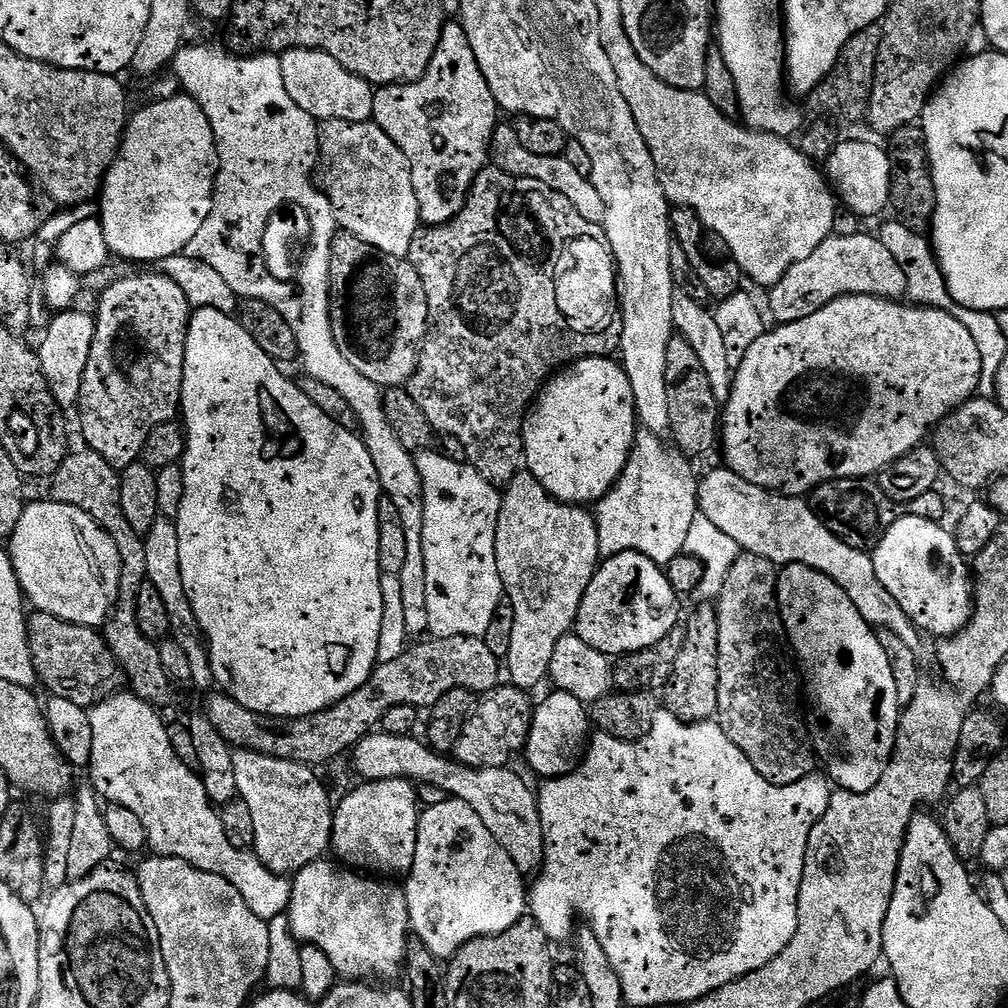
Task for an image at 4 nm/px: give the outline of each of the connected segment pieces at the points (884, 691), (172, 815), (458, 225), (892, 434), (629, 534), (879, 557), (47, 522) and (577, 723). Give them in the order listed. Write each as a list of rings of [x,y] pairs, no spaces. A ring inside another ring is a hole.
[[[789,564],[779,573],[776,582],[776,600],[780,604],[780,618],[784,621],[784,631],[787,639],[790,641],[798,660],[798,655],[800,655],[800,660],[804,663],[805,670],[808,671],[808,684],[806,680],[806,688],[807,691],[808,688],[812,691],[812,704],[816,707],[814,751],[817,757],[822,761],[822,764],[828,767],[829,773],[827,772],[827,775],[830,777],[831,783],[836,786],[841,784],[844,787],[841,789],[845,793],[859,794],[874,790],[874,786],[878,786],[878,782],[882,778],[886,766],[892,760],[892,751],[896,745],[896,731],[900,725],[900,713],[902,711],[902,705],[898,702],[898,690],[894,687],[894,670],[890,670],[890,662],[892,660],[888,657],[886,650],[882,646],[877,629],[864,621],[862,614],[858,614],[854,602],[850,602],[848,595],[834,581],[826,578],[826,574],[822,574],[818,570],[807,568],[805,564]]]
[[[124,690],[107,696],[101,704],[95,704],[91,708],[88,721],[90,730],[93,731],[93,754],[90,763],[92,787],[109,805],[117,804],[138,814],[142,826],[146,826],[147,847],[152,848],[151,851],[155,855],[173,856],[190,862],[198,870],[206,870],[210,874],[226,878],[226,882],[230,882],[230,886],[234,886],[234,890],[238,890],[238,894],[246,898],[246,906],[250,906],[250,910],[254,910],[258,918],[269,921],[285,915],[292,901],[292,880],[287,876],[279,876],[277,872],[271,872],[257,858],[255,851],[230,846],[226,834],[222,831],[219,811],[206,794],[200,776],[193,769],[186,767],[174,754],[174,746],[170,746],[168,737],[168,724],[156,712],[159,711],[147,700]]]
[[[486,166],[474,178],[472,188],[464,197],[460,213],[445,224],[420,227],[414,234],[414,242],[410,242],[406,259],[418,270],[428,299],[428,334],[424,338],[416,362],[416,372],[408,379],[406,391],[410,398],[414,398],[414,402],[418,402],[419,409],[429,419],[433,430],[458,438],[458,442],[462,442],[467,463],[476,468],[478,474],[486,478],[486,482],[507,486],[522,468],[524,417],[549,377],[578,360],[591,356],[611,357],[620,347],[624,317],[620,315],[618,273],[616,262],[612,258],[612,248],[608,244],[608,236],[601,225],[586,222],[586,218],[582,218],[582,214],[578,214],[578,210],[570,206],[570,201],[562,198],[562,194],[550,190],[546,182],[534,182],[534,178],[518,178],[514,174],[506,174],[501,168]],[[580,272],[588,272],[588,277],[584,277]]]
[[[843,296],[810,314],[810,318],[802,318],[798,322],[790,322],[764,331],[746,356],[742,364],[734,370],[732,389],[722,408],[722,448],[724,444],[723,463],[734,474],[746,478],[754,486],[764,488],[782,496],[803,497],[811,493],[813,488],[826,483],[827,480],[859,480],[875,477],[883,468],[888,468],[907,452],[921,447],[925,443],[924,435],[931,433],[941,420],[955,412],[960,405],[977,395],[976,387],[981,387],[982,354],[978,354],[978,346],[971,336],[970,330],[958,322],[949,312],[937,308],[925,308],[911,302],[899,300],[883,300],[877,296]]]
[[[637,431],[632,453],[628,455],[616,485],[595,505],[601,557],[637,552],[655,564],[665,566],[684,552],[686,534],[698,515],[698,476],[692,473],[688,465],[691,463],[679,451],[673,450],[667,443],[664,445],[664,442],[652,432]]]
[[[907,514],[897,515],[894,526],[886,530],[886,534],[871,549],[870,555],[874,562],[874,574],[878,574],[878,582],[890,590],[890,598],[902,606],[913,624],[921,633],[928,632],[935,638],[954,636],[968,625],[972,619],[974,607],[974,580],[970,575],[970,564],[960,553],[956,545],[956,537],[951,531],[944,529],[943,523],[926,518],[918,518]]]
[[[51,498],[36,500],[33,504],[32,501],[25,503],[22,518],[18,518],[18,526],[6,547],[20,583],[20,591],[35,611],[54,614],[54,618],[62,618],[78,626],[99,629],[116,607],[122,574],[118,546],[114,538],[110,538],[108,531],[100,527],[100,523],[94,518],[90,518],[90,514],[74,506],[59,504]]]
[[[552,690],[541,704],[539,701],[535,705],[530,734],[522,753],[523,759],[528,759],[529,766],[544,780],[553,780],[575,772],[590,743],[588,728],[590,729],[590,712],[584,701],[574,698],[574,694]]]

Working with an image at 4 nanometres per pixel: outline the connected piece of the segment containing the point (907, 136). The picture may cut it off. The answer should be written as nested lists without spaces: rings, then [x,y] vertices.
[[[907,124],[902,130],[891,133],[887,140],[886,151],[892,171],[888,199],[891,215],[902,226],[906,226],[906,230],[927,233],[931,229],[936,209],[936,187],[932,181],[932,167],[928,161],[924,129],[916,124]]]

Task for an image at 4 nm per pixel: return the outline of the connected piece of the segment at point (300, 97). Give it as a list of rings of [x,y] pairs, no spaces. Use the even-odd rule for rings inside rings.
[[[292,48],[281,53],[283,85],[298,106],[318,122],[336,120],[354,122],[371,121],[375,89],[365,80],[350,74],[340,62],[320,49]]]

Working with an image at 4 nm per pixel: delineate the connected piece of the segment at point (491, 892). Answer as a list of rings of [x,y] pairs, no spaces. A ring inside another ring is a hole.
[[[453,798],[441,800],[441,804],[432,804],[421,811],[414,866],[406,877],[403,889],[408,903],[408,923],[415,939],[423,942],[430,954],[447,962],[456,955],[458,949],[466,946],[466,942],[479,936],[502,934],[502,930],[510,930],[510,926],[525,919],[526,880],[511,860],[510,854],[491,836],[478,814],[466,802]]]

